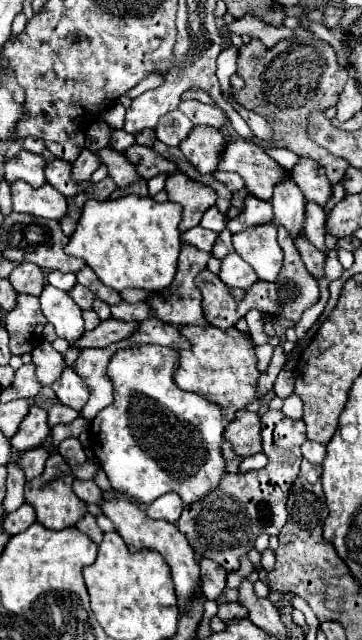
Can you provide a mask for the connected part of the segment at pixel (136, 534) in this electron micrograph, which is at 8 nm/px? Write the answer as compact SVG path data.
M106 498L106 500L102 500L100 508L102 508L102 514L116 526L118 534L124 538L124 542L128 544L130 550L150 548L164 556L164 560L168 562L168 566L172 570L178 604L180 604L180 608L184 608L186 602L194 596L194 590L200 586L200 566L198 566L194 550L188 544L188 540L184 538L184 534L170 522L148 518L146 510L128 498Z

